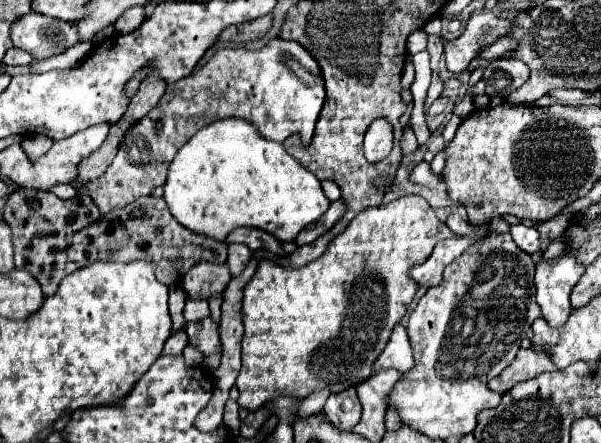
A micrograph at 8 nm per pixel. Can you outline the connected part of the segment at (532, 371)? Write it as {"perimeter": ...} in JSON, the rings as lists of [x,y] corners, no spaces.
{"perimeter":[[[522,348],[518,352],[518,356],[514,358],[514,362],[506,370],[502,370],[500,376],[496,376],[488,382],[488,388],[498,394],[504,394],[518,382],[534,378],[542,372],[552,372],[552,370],[554,370],[554,362],[550,360],[550,356],[538,354],[532,348],[528,348],[528,350]]]}

